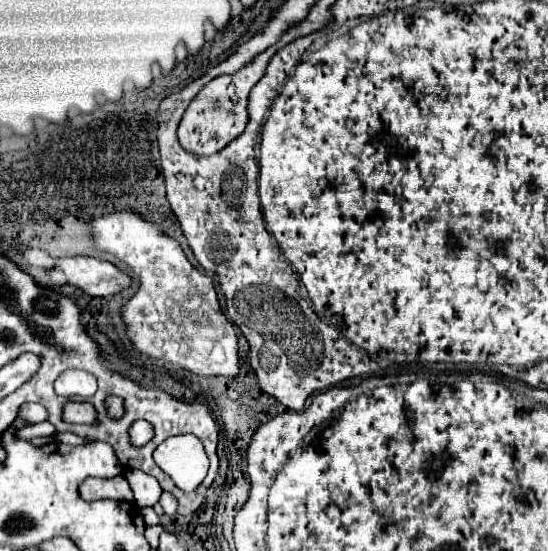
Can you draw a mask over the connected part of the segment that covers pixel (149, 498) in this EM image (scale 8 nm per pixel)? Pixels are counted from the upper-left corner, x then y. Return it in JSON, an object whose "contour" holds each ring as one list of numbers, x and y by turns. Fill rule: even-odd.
{"contour":[[126,470,124,478,128,480,128,484,134,492,134,504,138,508,148,508,159,501,162,488,154,476,150,476,142,470]]}

